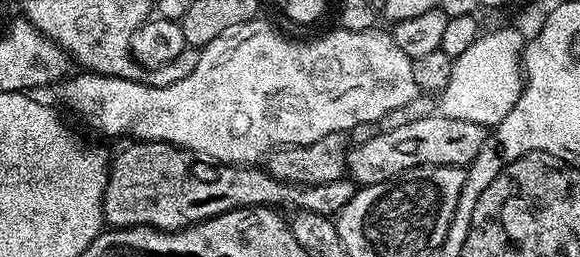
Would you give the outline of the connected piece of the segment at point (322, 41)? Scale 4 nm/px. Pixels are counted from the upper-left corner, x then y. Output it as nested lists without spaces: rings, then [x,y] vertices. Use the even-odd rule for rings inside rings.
[[[262,20],[237,24],[202,47],[197,68],[177,84],[153,88],[128,78],[78,72],[62,79],[63,98],[103,134],[128,134],[128,139],[140,142],[168,142],[214,163],[254,166],[288,146],[308,146],[321,136],[350,132],[357,124],[378,123],[381,116],[391,115],[393,108],[410,107],[410,102],[420,97],[419,85],[413,80],[413,60],[398,47],[391,32],[380,28],[361,32],[334,29],[312,42],[294,42]]]

